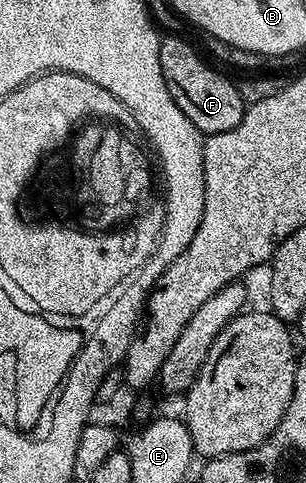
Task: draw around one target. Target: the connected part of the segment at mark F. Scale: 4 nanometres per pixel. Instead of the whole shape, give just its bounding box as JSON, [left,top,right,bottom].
[159,34,245,134]

